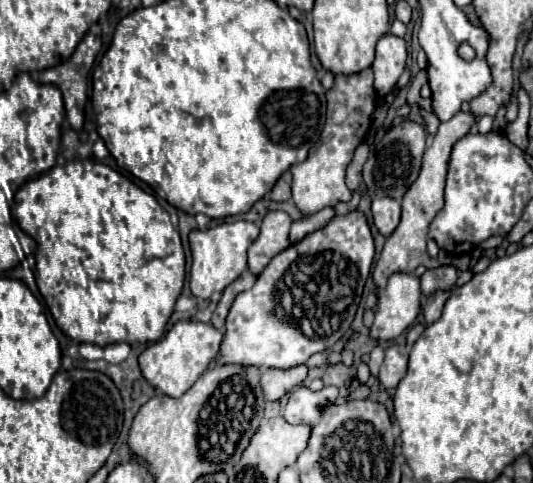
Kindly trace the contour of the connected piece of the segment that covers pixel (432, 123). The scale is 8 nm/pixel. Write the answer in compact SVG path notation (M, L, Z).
M420 108L420 114L424 119L424 123L427 124L427 139L428 142L432 141L433 137L435 137L435 133L437 133L437 129L440 125L439 119L436 117L434 113L427 112L423 108Z

